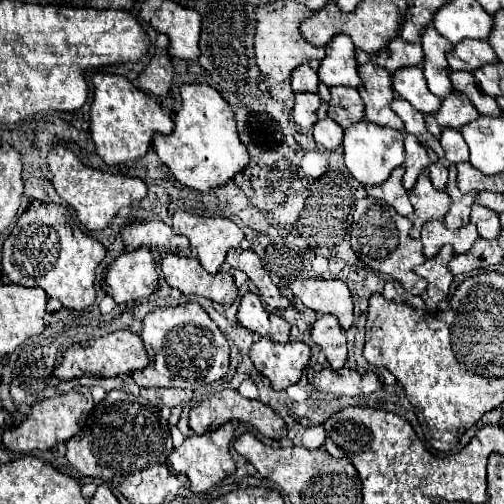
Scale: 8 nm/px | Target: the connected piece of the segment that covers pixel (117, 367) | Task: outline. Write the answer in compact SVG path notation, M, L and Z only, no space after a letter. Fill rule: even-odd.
M119 329L115 333L109 333L105 337L93 339L85 345L73 345L65 351L61 365L53 371L53 375L61 381L69 381L75 377L83 377L93 375L93 377L117 377L117 375L125 375L125 373L133 373L137 369L145 369L149 365L149 357L145 353L141 335L131 333L129 329Z

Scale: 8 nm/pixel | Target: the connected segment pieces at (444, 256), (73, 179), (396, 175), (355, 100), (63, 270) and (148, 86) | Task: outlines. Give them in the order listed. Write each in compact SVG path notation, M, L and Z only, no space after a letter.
M443 245L439 255L435 259L425 261L423 265L415 267L415 273L423 279L427 279L427 307L433 309L439 301L443 301L449 293L449 287L453 283L453 275L447 269L447 263L453 257L453 249L451 245Z
M61 145L49 151L47 165L53 175L51 183L55 191L75 209L81 225L85 225L87 229L105 229L121 207L127 207L133 201L141 201L147 195L147 187L141 179L127 177L127 175L101 173L97 169L85 167L71 151L67 151Z
M403 167L395 169L395 171L391 173L391 177L389 177L385 183L375 185L375 187L369 187L367 193L369 193L369 197L375 197L375 199L381 199L381 201L389 203L399 215L411 219L413 207L411 207L411 203L409 203L407 191L403 189L403 183L401 183L403 173L405 173Z
M331 87L331 101L327 115L339 123L343 129L359 123L365 119L365 107L363 101L353 87Z
M33 201L3 243L3 273L11 283L41 287L65 309L81 311L95 301L95 269L105 257L105 247L69 221L63 205Z
M167 55L151 57L151 65L139 77L139 85L145 91L153 93L155 97L167 97L171 91L171 81L173 81L173 67Z

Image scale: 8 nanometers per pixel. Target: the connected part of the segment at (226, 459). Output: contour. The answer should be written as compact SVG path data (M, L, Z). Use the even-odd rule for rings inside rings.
M225 423L211 433L191 435L177 449L173 449L173 453L169 455L169 459L167 459L169 467L173 467L175 473L187 475L193 493L205 493L207 489L217 485L221 479L235 473L235 461L231 459L231 453L229 453L229 441L233 437L233 431L235 431L233 425Z

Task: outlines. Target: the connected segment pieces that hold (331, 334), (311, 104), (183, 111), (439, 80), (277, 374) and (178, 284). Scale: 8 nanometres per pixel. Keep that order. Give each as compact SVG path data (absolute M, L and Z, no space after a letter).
M321 315L311 329L311 339L321 347L333 369L341 369L347 361L347 339L345 331L339 327L337 319L331 315Z
M297 93L295 95L295 107L293 107L295 123L301 129L313 129L313 125L317 123L319 105L321 105L319 95L315 95L315 93Z
M183 85L181 107L175 115L175 129L171 135L155 135L153 149L159 159L169 167L173 177L191 189L209 193L215 187L231 181L239 171L249 165L249 151L239 139L235 113L227 101L209 85Z
M427 27L423 31L421 45L425 51L423 71L429 83L429 91L437 97L447 97L447 93L453 93L453 85L449 79L449 65L445 55L453 49L453 45L445 37L439 37L433 27Z
M259 339L251 345L249 357L253 365L271 381L275 391L283 391L297 383L309 364L309 347L305 343L273 343Z
M167 255L161 261L165 281L183 295L199 295L219 305L231 305L237 299L237 287L229 273L207 273L197 259Z

